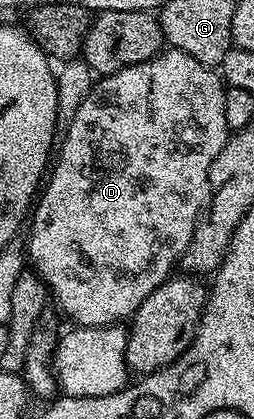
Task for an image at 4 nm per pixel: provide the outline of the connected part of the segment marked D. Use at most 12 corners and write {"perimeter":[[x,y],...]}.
{"perimeter":[[164,50],[97,79],[27,263],[82,328],[173,275],[230,135]]}

